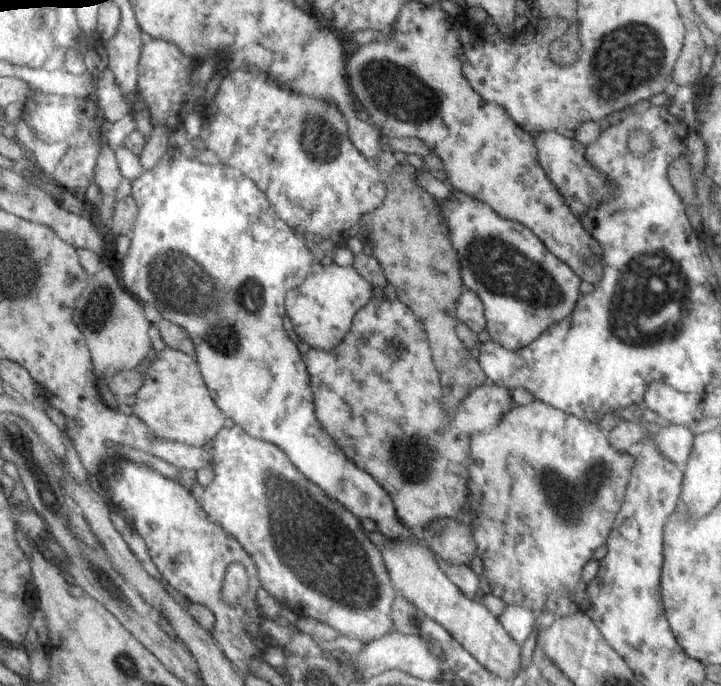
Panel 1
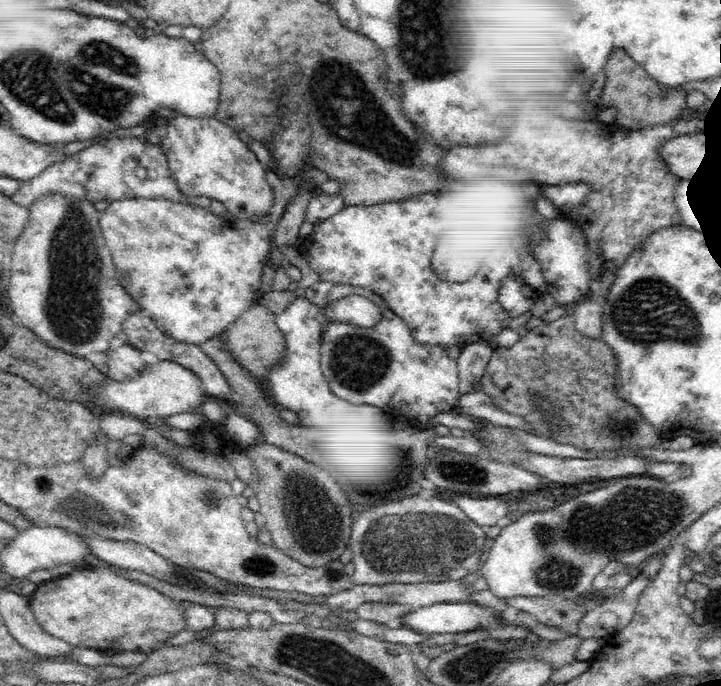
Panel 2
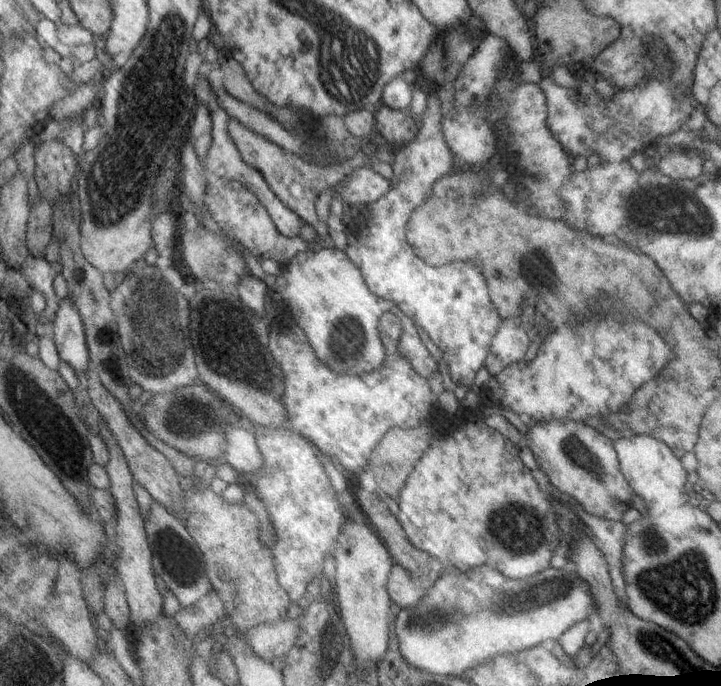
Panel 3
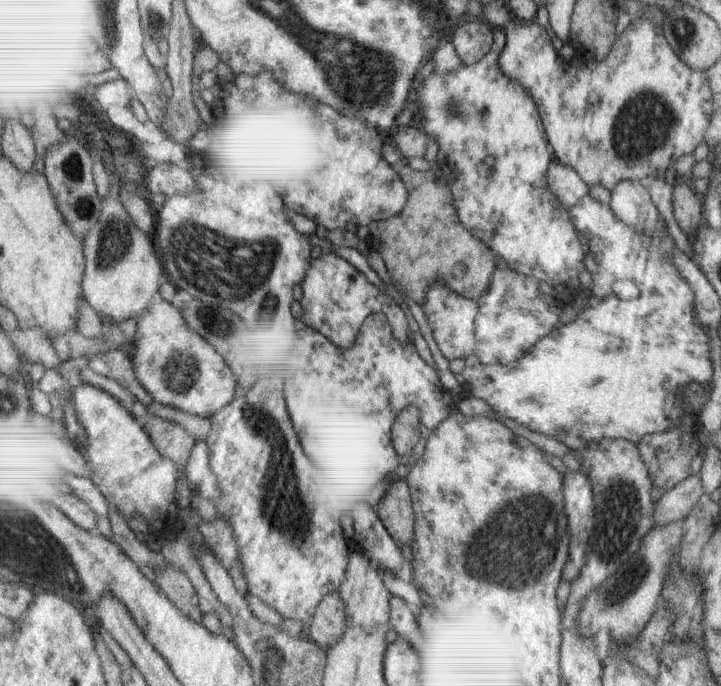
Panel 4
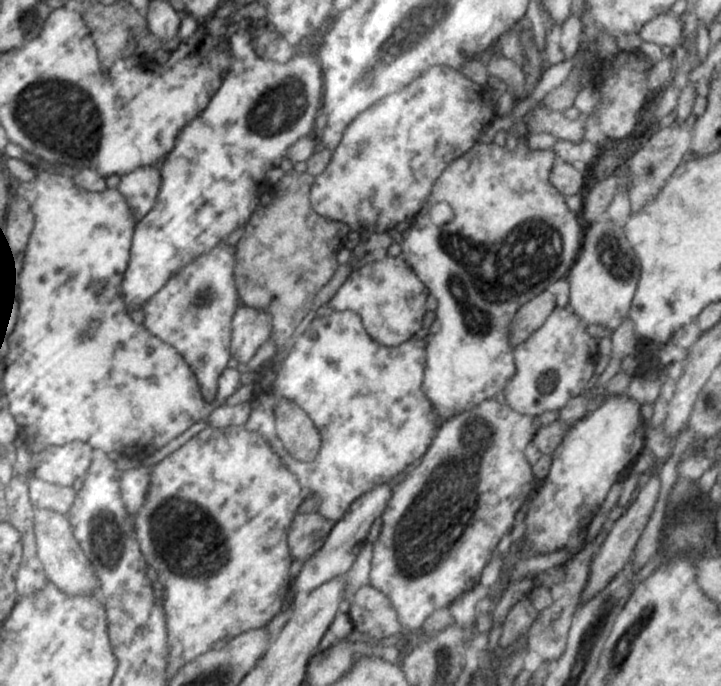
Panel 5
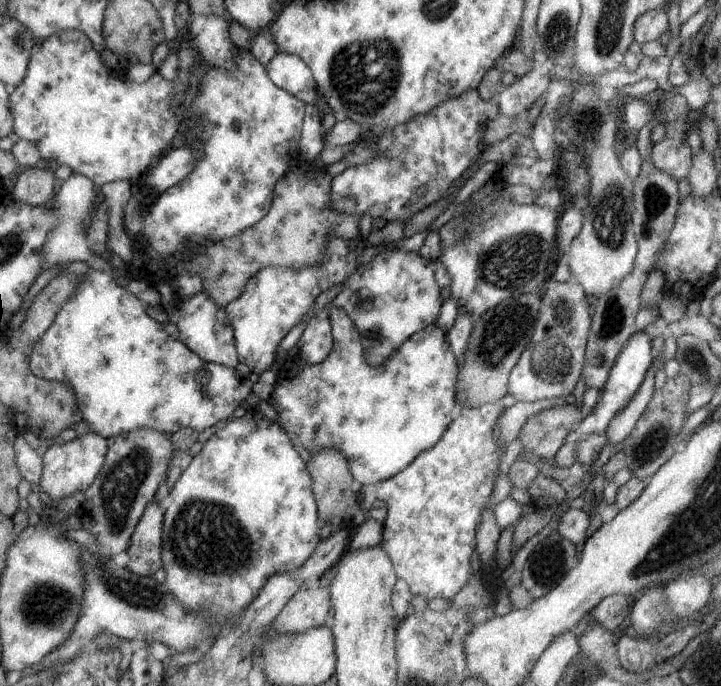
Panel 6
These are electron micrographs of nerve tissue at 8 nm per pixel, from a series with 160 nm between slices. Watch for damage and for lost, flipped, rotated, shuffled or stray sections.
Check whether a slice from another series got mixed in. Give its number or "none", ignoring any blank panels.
none

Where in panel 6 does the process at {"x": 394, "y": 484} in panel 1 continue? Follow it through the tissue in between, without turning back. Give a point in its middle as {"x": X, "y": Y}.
{"x": 383, "y": 418}

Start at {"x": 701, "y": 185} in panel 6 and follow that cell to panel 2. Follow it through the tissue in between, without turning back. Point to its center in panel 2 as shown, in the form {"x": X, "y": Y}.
{"x": 528, "y": 675}

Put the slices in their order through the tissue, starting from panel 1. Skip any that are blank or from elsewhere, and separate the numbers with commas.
1, 5, 4, 6, 3, 2

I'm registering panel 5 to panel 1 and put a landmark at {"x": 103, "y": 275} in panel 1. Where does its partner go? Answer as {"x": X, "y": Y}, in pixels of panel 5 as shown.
{"x": 602, "y": 233}

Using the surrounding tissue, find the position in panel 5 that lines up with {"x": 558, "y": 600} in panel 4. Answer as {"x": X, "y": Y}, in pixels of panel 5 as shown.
{"x": 160, "y": 590}

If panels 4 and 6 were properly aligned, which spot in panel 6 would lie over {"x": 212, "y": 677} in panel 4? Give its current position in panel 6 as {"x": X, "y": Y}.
{"x": 506, "y": 663}

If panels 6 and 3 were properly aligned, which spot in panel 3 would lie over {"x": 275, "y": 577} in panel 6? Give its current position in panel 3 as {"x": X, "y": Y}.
{"x": 448, "y": 570}

